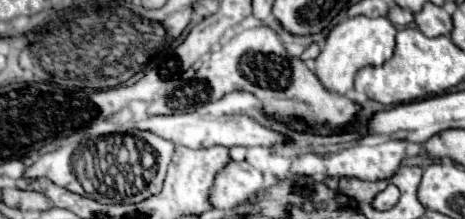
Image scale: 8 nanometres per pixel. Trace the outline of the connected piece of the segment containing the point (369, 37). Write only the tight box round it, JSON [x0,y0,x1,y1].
[314,16,396,94]

